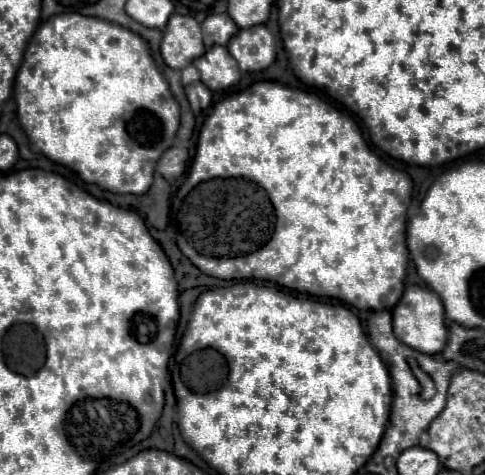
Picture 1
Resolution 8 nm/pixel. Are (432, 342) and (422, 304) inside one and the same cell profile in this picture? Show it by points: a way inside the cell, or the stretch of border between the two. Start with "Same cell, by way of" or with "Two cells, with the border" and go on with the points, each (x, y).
Same cell, by way of (423, 325)

